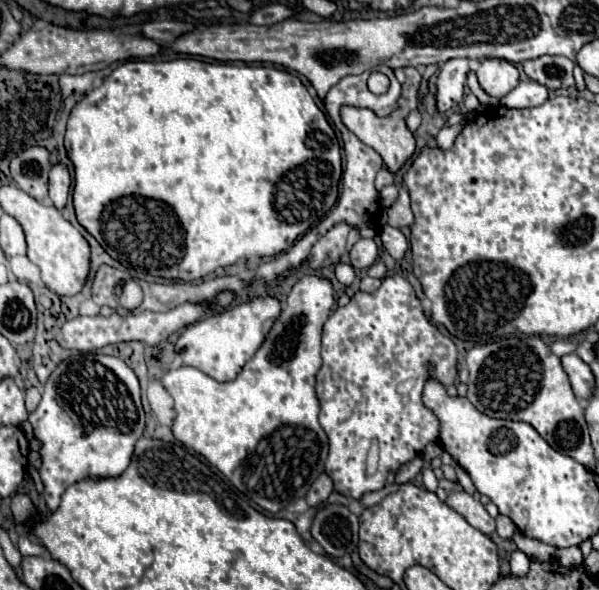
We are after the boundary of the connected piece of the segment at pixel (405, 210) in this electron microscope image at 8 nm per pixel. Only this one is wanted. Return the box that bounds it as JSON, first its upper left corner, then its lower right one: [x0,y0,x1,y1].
[389,185,413,231]

